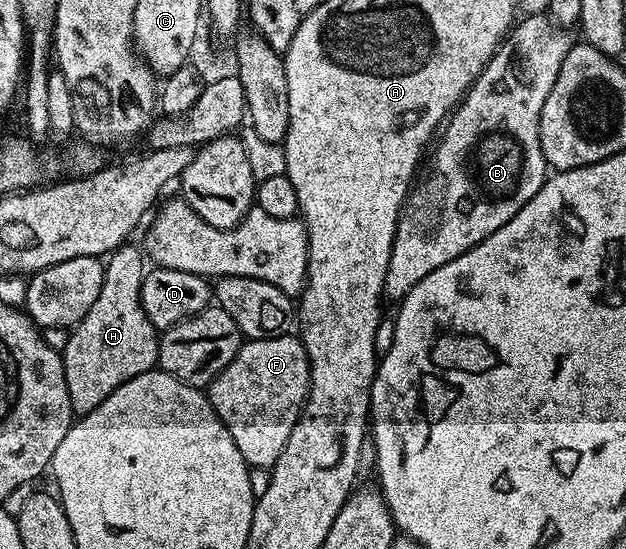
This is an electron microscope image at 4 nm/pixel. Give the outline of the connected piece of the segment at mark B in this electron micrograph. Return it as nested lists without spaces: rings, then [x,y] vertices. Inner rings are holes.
[[[548,16],[522,17],[509,31],[505,41],[493,53],[493,59],[485,65],[481,75],[470,86],[468,94],[461,99],[459,105],[452,111],[451,117],[444,123],[443,129],[435,142],[437,151],[433,154],[433,171],[430,172],[429,179],[422,186],[419,184],[412,189],[409,197],[405,200],[401,218],[397,221],[397,231],[391,248],[391,260],[387,264],[387,276],[385,277],[384,297],[386,299],[400,300],[405,298],[407,292],[411,292],[411,288],[415,288],[415,284],[419,284],[419,280],[423,280],[423,276],[431,276],[431,272],[435,272],[435,268],[443,268],[443,264],[455,260],[463,252],[467,252],[473,246],[487,240],[487,236],[499,232],[499,228],[503,228],[503,224],[507,224],[507,220],[511,220],[511,216],[515,216],[515,212],[519,212],[519,208],[523,208],[523,204],[527,204],[527,200],[531,200],[531,196],[535,196],[535,192],[539,192],[539,188],[543,188],[547,177],[547,163],[539,140],[539,120],[543,112],[543,104],[547,104],[547,96],[551,96],[551,88],[555,88],[559,68],[563,68],[563,60],[575,44],[575,38],[572,38],[569,34],[572,33],[568,29],[554,26]]]

